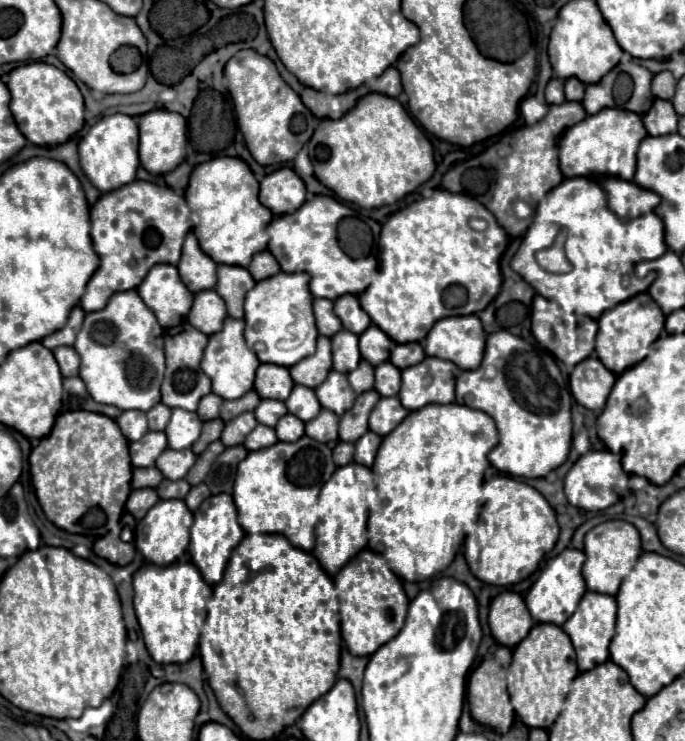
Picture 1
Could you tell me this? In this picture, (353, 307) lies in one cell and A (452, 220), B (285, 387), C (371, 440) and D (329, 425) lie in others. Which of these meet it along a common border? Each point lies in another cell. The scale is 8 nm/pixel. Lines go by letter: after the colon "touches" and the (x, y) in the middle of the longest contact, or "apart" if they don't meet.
A: touches (364, 310)
B: apart
C: apart
D: apart

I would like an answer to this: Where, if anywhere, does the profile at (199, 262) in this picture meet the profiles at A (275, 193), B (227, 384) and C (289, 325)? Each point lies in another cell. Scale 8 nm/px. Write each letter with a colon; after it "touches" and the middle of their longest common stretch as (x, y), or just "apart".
A: apart
B: apart
C: apart

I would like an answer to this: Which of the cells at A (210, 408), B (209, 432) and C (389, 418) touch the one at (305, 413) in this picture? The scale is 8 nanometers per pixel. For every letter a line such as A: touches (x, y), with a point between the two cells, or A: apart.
A: apart
B: apart
C: apart

